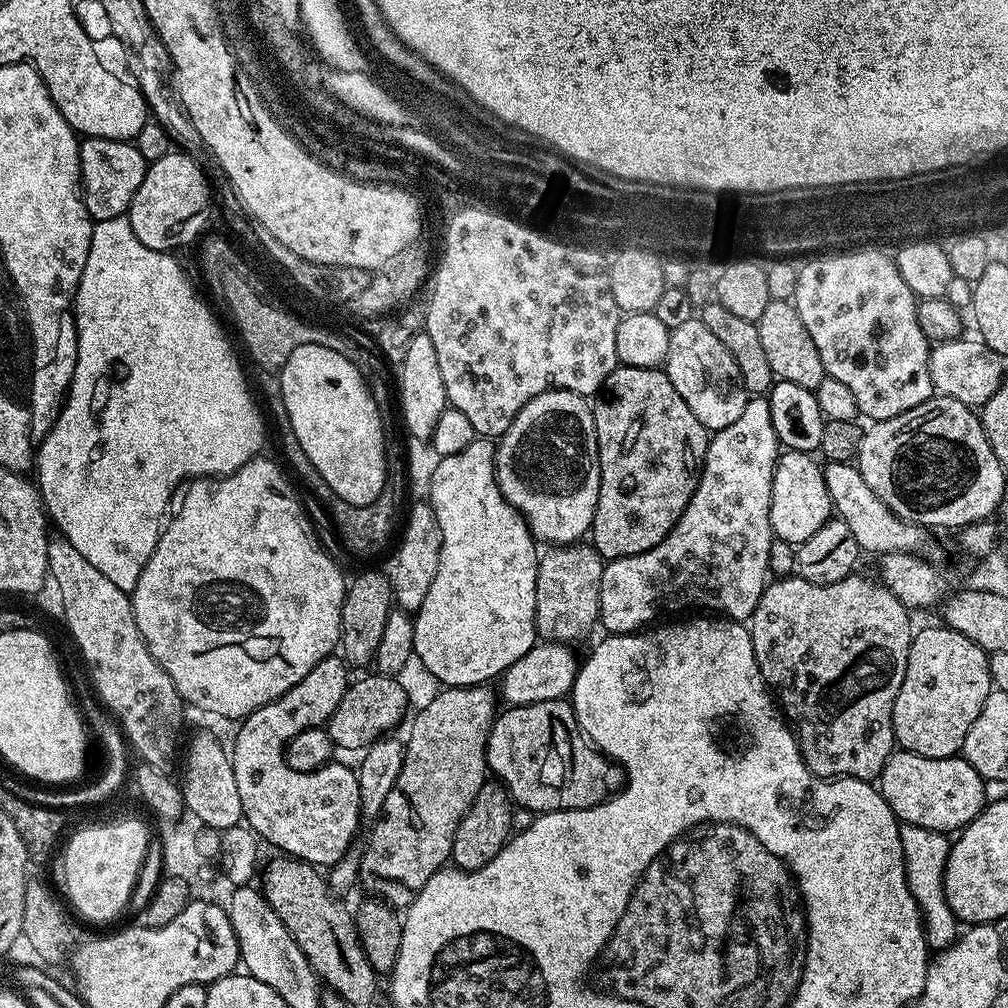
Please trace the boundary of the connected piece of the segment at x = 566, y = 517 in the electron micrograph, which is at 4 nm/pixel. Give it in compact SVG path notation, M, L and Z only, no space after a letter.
M553 390L526 402L496 444L496 481L537 541L545 540L548 546L583 541L592 527L600 493L598 438L585 397Z

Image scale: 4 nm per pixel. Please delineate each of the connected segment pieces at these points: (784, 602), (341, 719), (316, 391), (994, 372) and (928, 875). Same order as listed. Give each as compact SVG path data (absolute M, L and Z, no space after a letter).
M791 574L785 580L773 579L765 587L762 598L750 618L750 631L754 642L754 658L758 658L758 666L762 670L762 678L768 683L769 689L774 693L783 715L789 721L794 722L794 731L798 737L800 753L806 762L806 766L816 776L835 778L837 776L849 776L869 782L879 777L880 771L886 766L886 762L892 756L896 735L892 733L892 711L894 710L894 698L898 698L898 690L902 690L902 678L906 678L906 662L908 651L912 645L914 627L909 609L905 608L894 594L879 579L872 576L859 576L853 574L842 578L833 584L815 584L809 580L803 580L799 574Z
M371 675L349 683L346 694L342 694L342 702L338 702L338 710L334 710L327 722L328 733L337 749L357 753L367 749L368 745L391 733L408 708L408 692L396 676Z
M316 344L302 345L290 354L284 368L278 373L278 379L280 399L285 402L294 438L302 446L302 450L306 450L306 458L314 462L314 470L322 474L326 486L330 486L330 490L338 494L338 498L359 508L374 502L381 494L387 477L384 430L374 398L368 393L368 386L360 371L334 350Z
M945 340L937 343L928 353L928 369L933 389L941 396L958 398L958 402L969 406L983 406L992 397L994 390L1006 374L1005 361L987 348L983 340Z
M901 823L900 837L906 866L906 882L910 886L910 894L914 894L920 907L928 947L932 950L949 948L958 939L958 931L956 932L958 921L954 910L950 910L950 902L946 902L946 890L944 889L946 862L952 849L949 837L943 832L926 830L922 826L905 823Z

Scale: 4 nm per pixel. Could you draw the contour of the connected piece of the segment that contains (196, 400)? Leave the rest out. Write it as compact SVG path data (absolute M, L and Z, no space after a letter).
M127 215L97 220L93 223L90 254L86 258L86 270L82 270L82 278L76 288L74 301L76 369L60 415L56 417L52 429L41 442L34 461L34 473L36 472L34 480L39 487L40 498L44 501L51 523L95 569L106 574L119 590L129 594L134 590L150 554L154 554L162 531L162 521L165 519L164 511L167 510L176 487L193 478L215 478L237 472L246 462L257 459L259 452L256 451L264 444L264 420L260 417L255 402L252 401L252 392L248 389L244 368L240 365L235 350L228 345L219 322L212 317L211 310L196 297L191 282L184 277L184 272L174 257L175 255L159 252L138 242L138 234L134 234Z

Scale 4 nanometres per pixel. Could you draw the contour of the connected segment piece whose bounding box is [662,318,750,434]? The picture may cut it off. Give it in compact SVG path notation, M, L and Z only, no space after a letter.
M699 318L671 329L668 351L670 354L664 359L663 371L667 372L670 382L674 382L674 390L682 394L682 402L690 406L694 418L698 418L698 422L702 422L709 433L721 432L742 415L750 398L749 393L743 390L724 392L724 383L728 375L736 372L736 364L730 358L726 346L714 338L712 331Z

